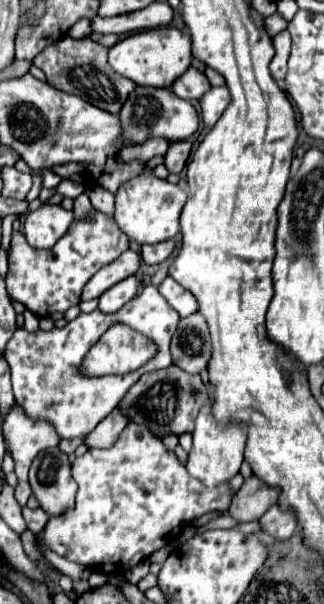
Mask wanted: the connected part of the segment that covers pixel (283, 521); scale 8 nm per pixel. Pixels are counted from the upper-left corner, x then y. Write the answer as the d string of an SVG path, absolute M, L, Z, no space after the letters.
M274 504L262 518L260 518L264 532L272 534L278 540L286 540L290 538L296 528L298 528L298 520L294 518L294 510L282 510L278 504Z

